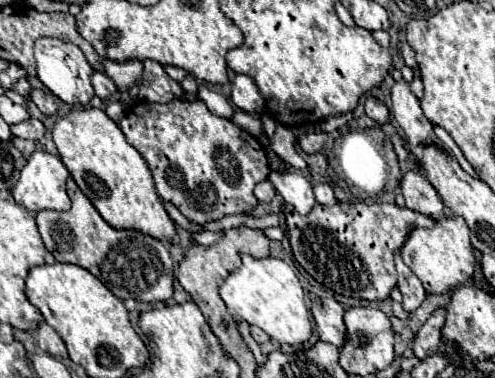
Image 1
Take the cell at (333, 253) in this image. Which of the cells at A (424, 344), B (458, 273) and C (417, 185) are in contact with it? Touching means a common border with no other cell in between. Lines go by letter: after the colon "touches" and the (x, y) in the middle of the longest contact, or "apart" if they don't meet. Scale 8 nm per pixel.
A: apart
B: touches (415, 228)
C: touches (420, 212)

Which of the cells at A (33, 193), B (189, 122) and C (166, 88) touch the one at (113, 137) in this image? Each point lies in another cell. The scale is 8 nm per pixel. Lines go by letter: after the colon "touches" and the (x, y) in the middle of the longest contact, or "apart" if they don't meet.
A: touches (64, 164)
B: touches (144, 161)
C: apart

